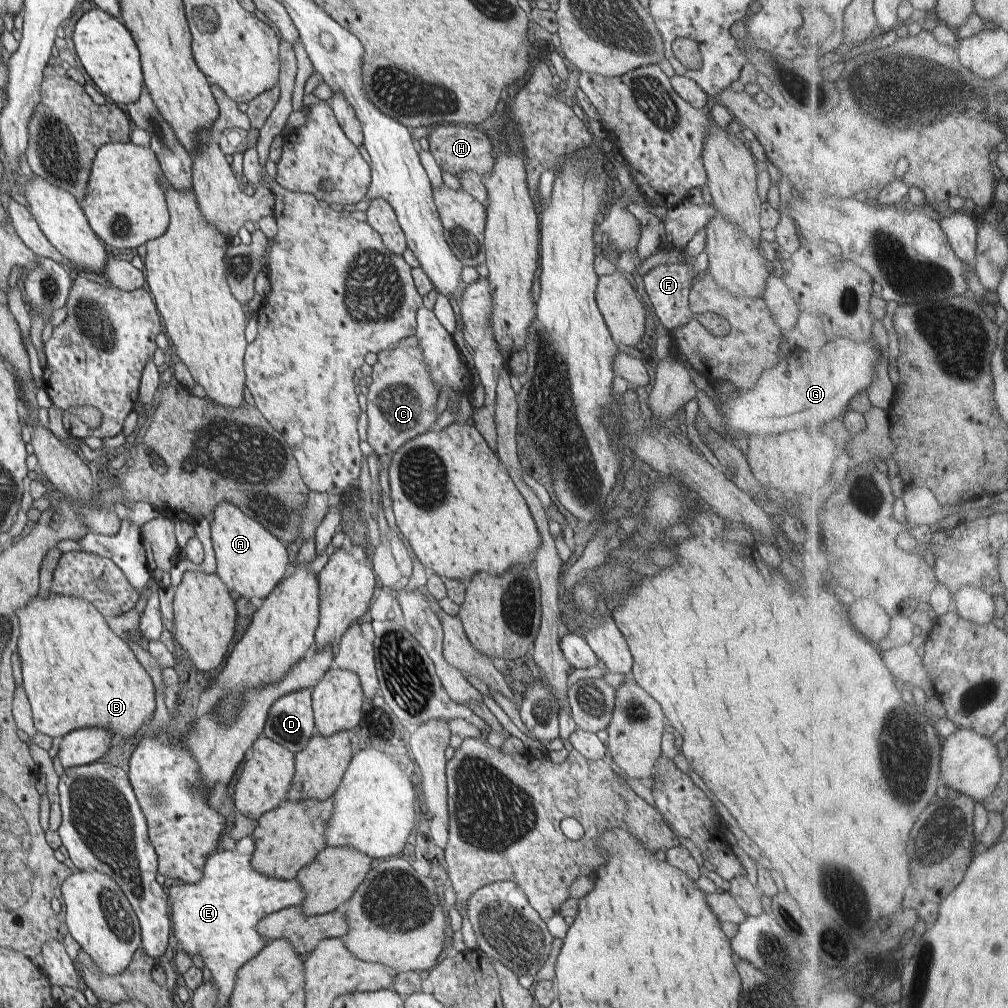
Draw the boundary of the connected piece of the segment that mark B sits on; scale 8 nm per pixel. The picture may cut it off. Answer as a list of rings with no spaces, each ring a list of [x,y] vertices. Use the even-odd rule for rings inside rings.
[[[52,592],[47,598],[36,594],[23,607],[16,609],[16,616],[23,689],[31,704],[33,723],[38,732],[58,738],[76,729],[98,727],[109,730],[119,740],[134,735],[151,718],[156,698],[150,675],[126,640],[110,629],[102,613],[91,602],[82,597]]]

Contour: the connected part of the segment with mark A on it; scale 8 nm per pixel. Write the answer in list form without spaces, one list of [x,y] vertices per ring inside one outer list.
[[[221,502],[215,507],[210,524],[219,578],[230,590],[244,598],[265,599],[290,569],[286,544],[231,502]]]

